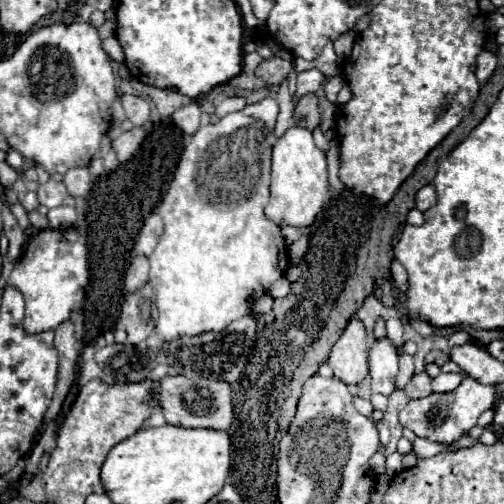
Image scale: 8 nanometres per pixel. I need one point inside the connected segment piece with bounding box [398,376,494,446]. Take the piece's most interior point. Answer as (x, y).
(444, 418)

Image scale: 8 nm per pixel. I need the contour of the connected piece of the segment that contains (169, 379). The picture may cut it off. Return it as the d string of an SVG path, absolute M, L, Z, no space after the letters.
M166 376L160 380L160 408L168 424L182 428L212 428L228 430L234 418L232 410L232 386L228 382L214 380L188 380L186 376Z

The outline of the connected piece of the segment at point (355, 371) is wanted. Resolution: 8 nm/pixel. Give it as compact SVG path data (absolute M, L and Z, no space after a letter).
M354 316L344 328L342 336L334 344L328 366L334 370L334 376L344 380L344 384L358 384L368 374L368 344L366 328Z

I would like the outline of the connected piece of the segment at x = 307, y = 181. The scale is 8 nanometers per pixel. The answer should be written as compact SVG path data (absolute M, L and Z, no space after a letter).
M290 126L272 148L272 184L266 216L278 226L310 226L328 200L326 154L316 148L308 128Z

